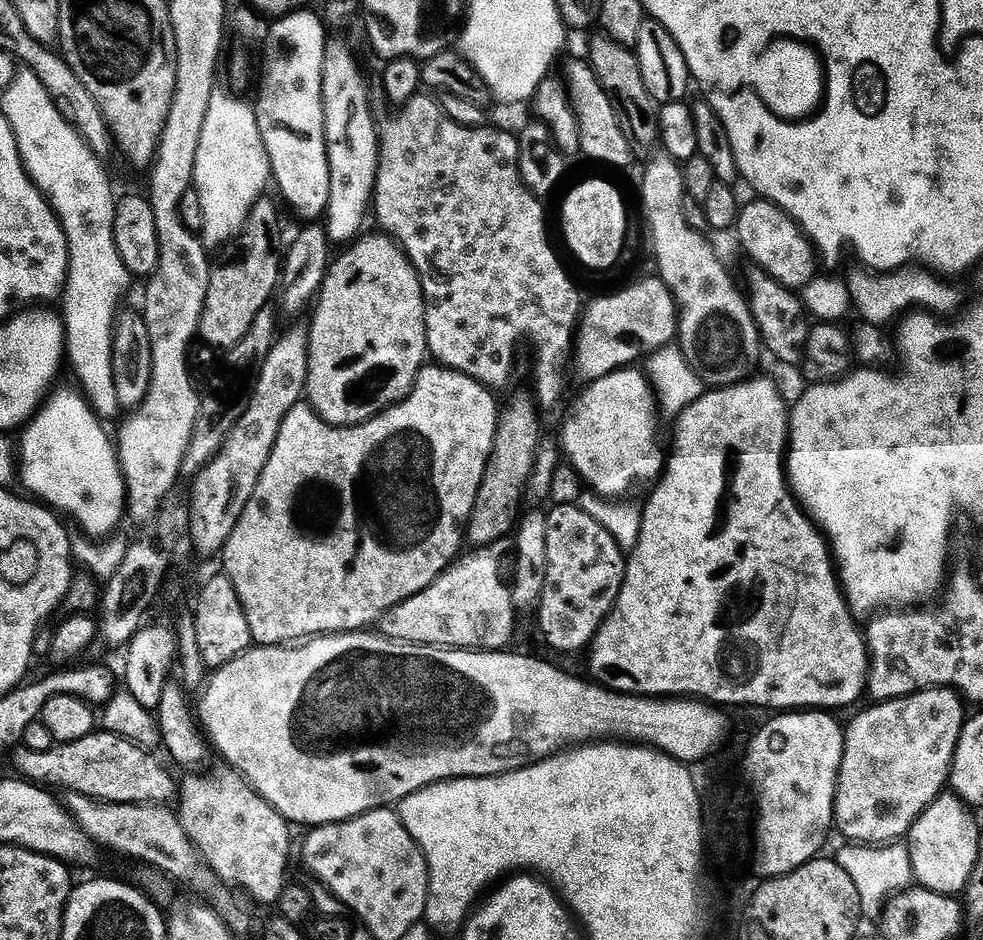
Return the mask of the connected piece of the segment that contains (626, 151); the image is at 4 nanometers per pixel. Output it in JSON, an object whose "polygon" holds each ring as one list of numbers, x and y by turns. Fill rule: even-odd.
{"polygon":[[587,59,572,60,564,68,564,80,568,83,568,100,572,103,571,111,580,127,580,151,586,157,597,160,600,164,609,164,612,168,628,168,634,162,634,155,628,145,628,136,622,130,620,119,616,117,616,107,612,105,610,97,604,93,598,78,594,74,592,65]]}

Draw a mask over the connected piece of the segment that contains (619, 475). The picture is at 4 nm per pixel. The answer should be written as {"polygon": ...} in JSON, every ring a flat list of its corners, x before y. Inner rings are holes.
{"polygon":[[632,366,623,367,600,380,591,381,583,389,588,395,588,476,583,483,601,498,620,496,636,483,655,482,664,471,666,452,660,449,660,440,656,437,656,397,645,373,635,370]]}

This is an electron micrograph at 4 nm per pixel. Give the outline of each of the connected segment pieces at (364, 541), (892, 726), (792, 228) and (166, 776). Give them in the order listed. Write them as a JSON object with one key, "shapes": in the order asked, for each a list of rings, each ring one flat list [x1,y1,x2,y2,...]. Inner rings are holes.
{"shapes":[[[425,366,416,376,414,386,406,399,380,412,372,420,356,425,351,434,349,429,333,428,325,424,307,403,295,404,290,414,286,414,278,430,274,450,262,470,262,478,238,526,234,526,230,538,224,543,222,549,223,575,230,578,242,602,246,622,250,622,250,634,257,645,284,646,289,642,304,642,317,636,367,629,375,625,380,617,390,611,394,605,401,604,406,598,426,590,426,586,434,583,449,563,457,559,461,551,459,548,462,529,467,525,468,518,472,514,472,507,488,465,488,455,492,452,492,443,496,437,498,407,496,408,496,402,492,396,491,391,469,379,468,376,461,375,460,372,453,372,451,369,439,366],[304,484,308,484,308,510,292,510,292,500,296,500,296,492,300,492]],[[927,688,912,696,871,706,873,708,858,713,844,728,844,757,836,783,836,806,848,806,844,814,854,814,856,836,866,838,866,845,891,846,907,837,912,823,924,813,926,806,945,791,956,743,964,729,966,706,950,688]],[[753,199,753,204,748,204,739,209,736,223,734,225,734,233,740,239,742,247,748,251,748,256,753,260,755,267,763,272,767,272,769,276,777,280,782,287,791,290,800,290,808,285,813,277,817,275,816,260,817,255,814,253,811,241,800,231,800,227,791,217,785,215,775,204,763,199]],[[97,730,90,733,86,738,78,738,78,742,70,742,69,744,58,744,53,743,53,746,50,750,45,752,38,750,30,750,26,747,18,747,12,749,12,755,10,757,11,767,16,767,15,775,17,777,23,778,37,786,54,784,58,788,64,788,68,792,77,792,83,796,90,797,91,800,105,800,107,804,155,804,157,806,168,806,177,799,178,796,178,784,177,781,172,781,172,776,155,760,153,753,146,748,139,748,134,742,130,742,126,738,121,736,116,736,114,733,107,730]]]}

